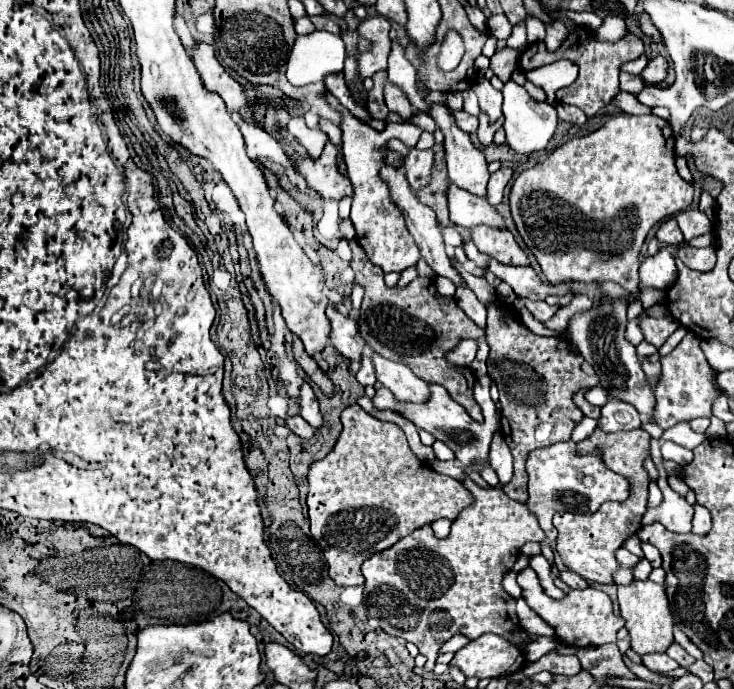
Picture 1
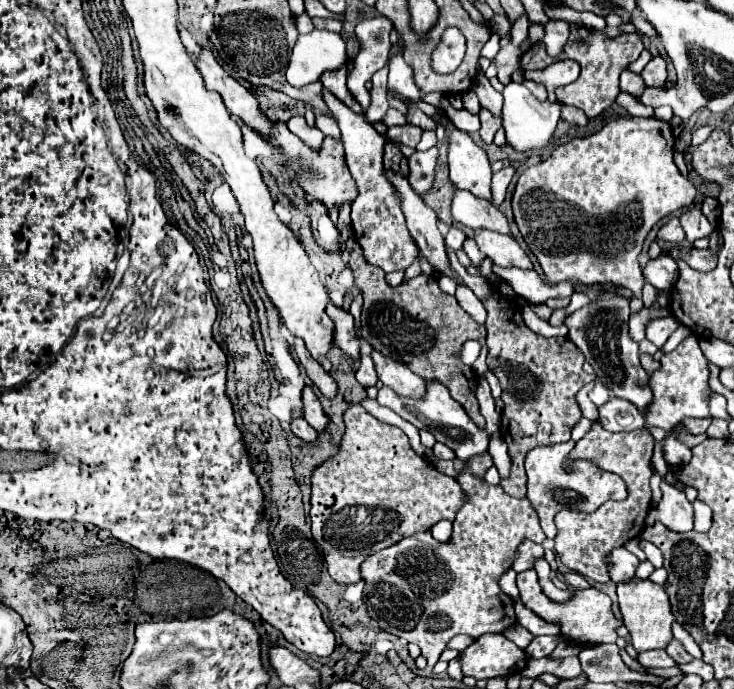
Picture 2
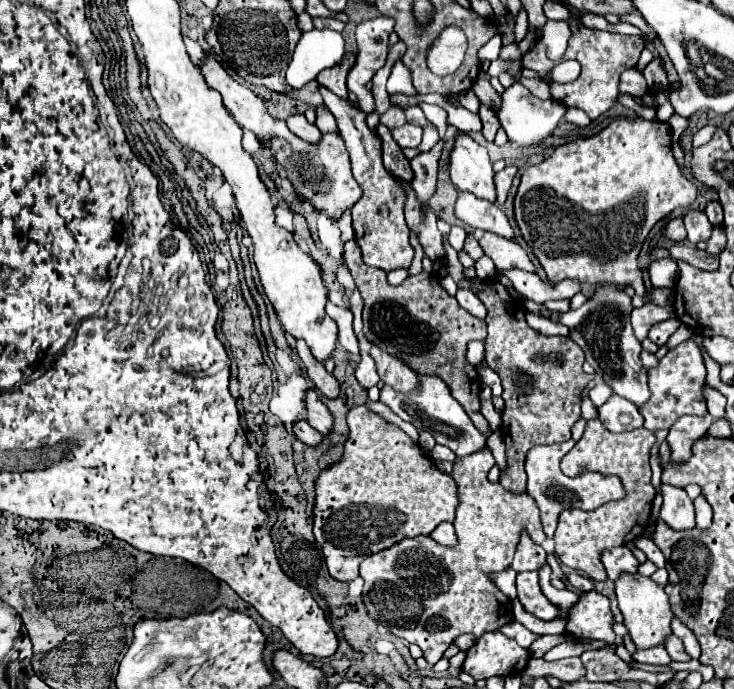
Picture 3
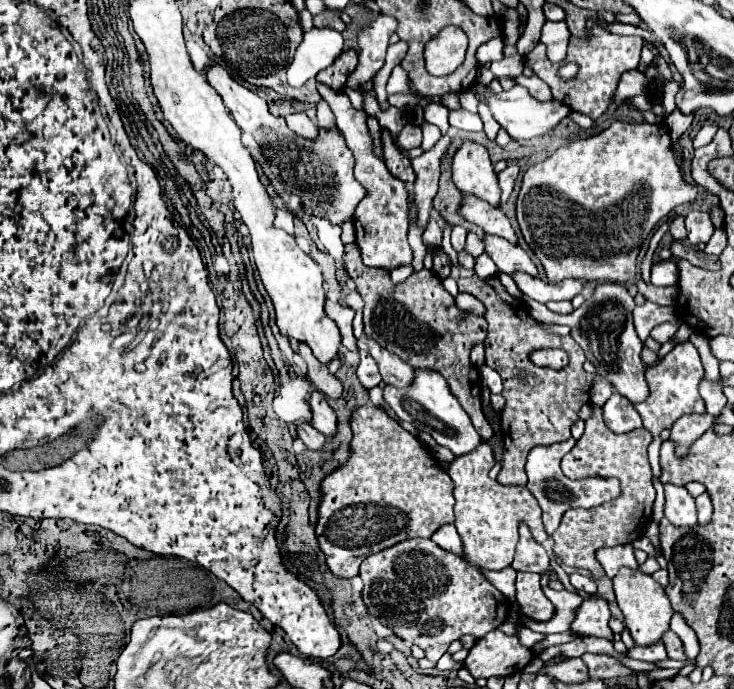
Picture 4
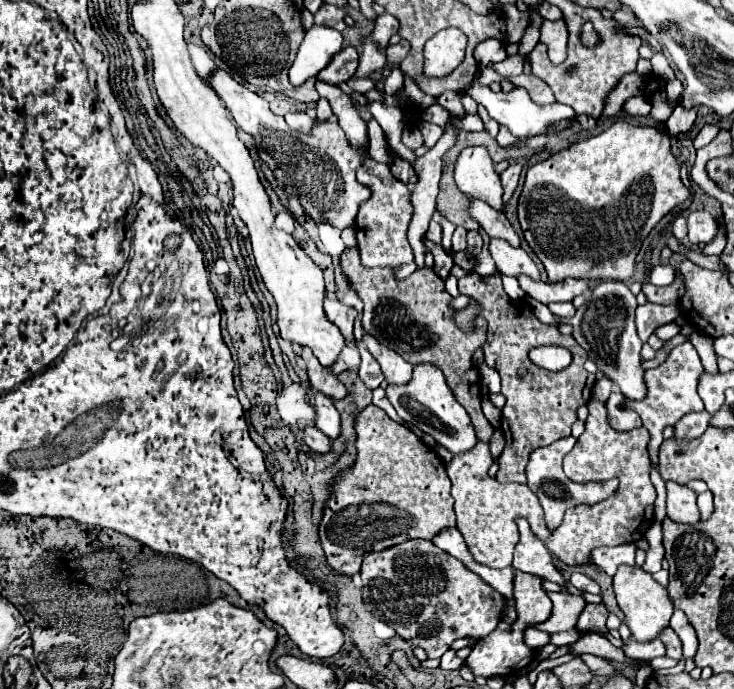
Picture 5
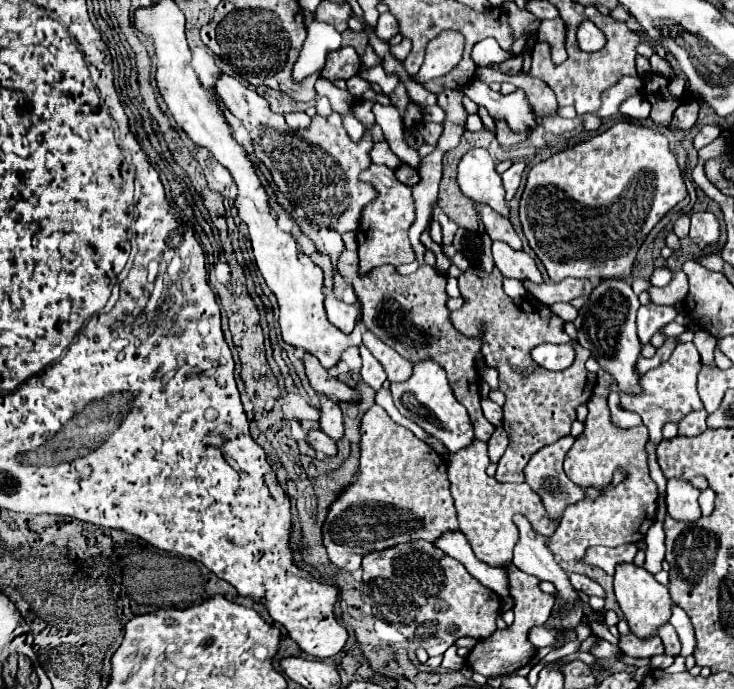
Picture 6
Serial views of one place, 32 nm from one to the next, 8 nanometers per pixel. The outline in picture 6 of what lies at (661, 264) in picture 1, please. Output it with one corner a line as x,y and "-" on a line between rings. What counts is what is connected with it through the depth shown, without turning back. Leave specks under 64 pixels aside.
656,268
652,274
652,284
658,288
664,288
672,278
672,270
670,268

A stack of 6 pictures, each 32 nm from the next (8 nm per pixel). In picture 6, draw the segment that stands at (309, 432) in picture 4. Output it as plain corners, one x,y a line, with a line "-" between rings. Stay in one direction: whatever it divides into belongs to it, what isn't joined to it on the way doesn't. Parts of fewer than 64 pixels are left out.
312,430
310,432
310,444
312,448
318,452
318,454
324,454
324,456
336,456
338,454
338,446
332,438
328,438
324,432
320,430

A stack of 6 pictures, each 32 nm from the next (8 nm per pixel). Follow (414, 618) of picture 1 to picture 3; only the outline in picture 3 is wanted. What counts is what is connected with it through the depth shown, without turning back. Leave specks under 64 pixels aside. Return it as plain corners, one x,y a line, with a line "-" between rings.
484,446
482,450
478,450
478,468
468,468
466,472
466,484
462,484
460,504
456,508
454,520
454,526
458,530
458,548
446,548
436,544
432,538
416,536
404,538
392,548
364,558
364,562
360,564
360,576
364,578
362,600
368,608
368,614
386,628
390,628
392,634
396,634
398,638
408,640
410,644
418,644
424,652
424,658
430,664
436,664
440,656
446,652
446,648
460,634
474,634
476,638
480,638
486,632
500,630
504,624
512,620
512,602
496,588
496,584
488,576
492,572
502,572
512,564
512,556
520,540
522,528
526,528
534,540
546,540
540,522
540,510
532,496
528,496
528,492
516,494
504,490
498,482
490,482
486,478
486,472
492,464
492,452
488,446

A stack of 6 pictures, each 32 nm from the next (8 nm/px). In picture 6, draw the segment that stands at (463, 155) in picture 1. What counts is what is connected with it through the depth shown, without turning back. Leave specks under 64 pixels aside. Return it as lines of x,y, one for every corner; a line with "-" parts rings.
474,148
462,156
458,164
458,184
460,190
478,204
486,204
504,218
508,218
510,208
504,200
504,186
500,174
494,170
494,160
488,150

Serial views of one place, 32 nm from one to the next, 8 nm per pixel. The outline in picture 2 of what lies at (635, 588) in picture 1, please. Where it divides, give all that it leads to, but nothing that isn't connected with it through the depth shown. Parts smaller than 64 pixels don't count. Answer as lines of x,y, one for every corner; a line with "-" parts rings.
630,578
626,582
616,584
618,586
618,604
620,612
624,616
624,626
630,632
630,640
638,652
644,650
654,650
654,648
666,648
670,638
672,638
672,622
674,616
670,612
670,602
668,594
664,592
664,586
654,584
652,580
642,580
642,578

